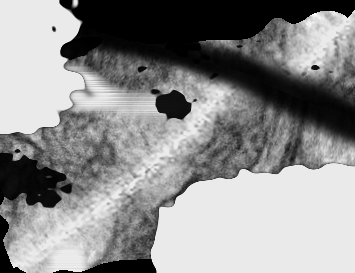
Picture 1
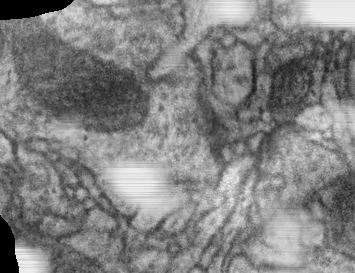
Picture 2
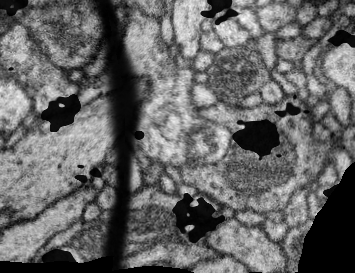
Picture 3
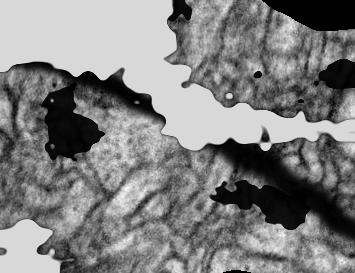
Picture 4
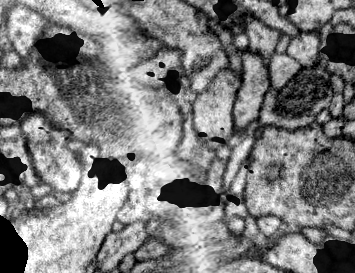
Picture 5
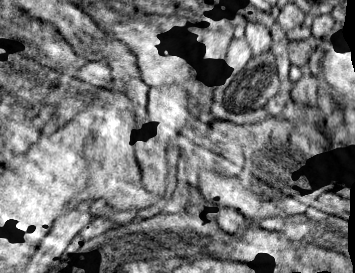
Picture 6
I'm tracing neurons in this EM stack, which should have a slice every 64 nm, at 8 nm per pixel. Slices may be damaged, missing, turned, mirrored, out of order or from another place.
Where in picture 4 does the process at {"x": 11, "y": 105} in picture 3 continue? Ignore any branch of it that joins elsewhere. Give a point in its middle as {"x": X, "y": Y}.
{"x": 0, "y": 108}

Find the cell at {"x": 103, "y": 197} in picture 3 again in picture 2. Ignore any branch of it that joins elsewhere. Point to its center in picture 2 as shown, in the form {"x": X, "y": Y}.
{"x": 177, "y": 222}

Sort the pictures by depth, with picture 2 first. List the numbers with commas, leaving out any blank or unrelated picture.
2, 4, 1, 5, 6, 3

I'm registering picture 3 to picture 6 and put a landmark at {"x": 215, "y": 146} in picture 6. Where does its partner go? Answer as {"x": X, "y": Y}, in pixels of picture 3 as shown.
{"x": 197, "y": 131}

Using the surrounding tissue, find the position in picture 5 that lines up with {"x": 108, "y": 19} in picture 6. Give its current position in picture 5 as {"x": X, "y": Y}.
{"x": 153, "y": 12}

